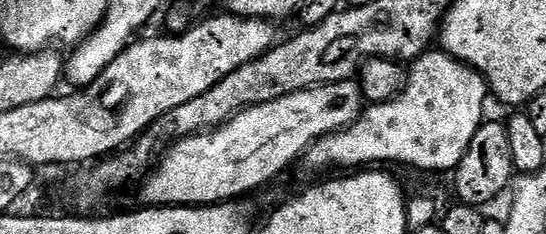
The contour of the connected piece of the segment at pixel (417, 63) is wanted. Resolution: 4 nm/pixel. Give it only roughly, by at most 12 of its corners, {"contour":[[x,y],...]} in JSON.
{"contour":[[440,48],[305,149],[309,170],[456,170],[489,83]]}

